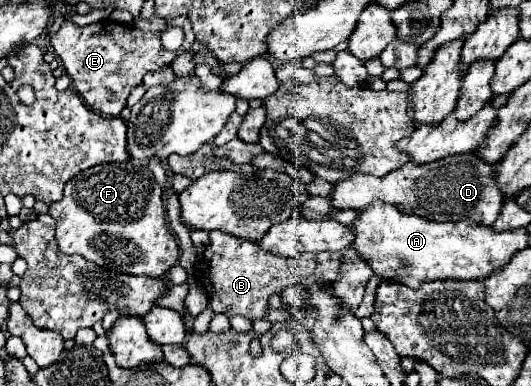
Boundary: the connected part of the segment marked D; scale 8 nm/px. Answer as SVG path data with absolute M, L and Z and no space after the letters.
M453 154L429 164L407 162L399 170L393 170L381 178L355 174L353 178L337 182L331 198L337 210L365 210L369 204L379 200L397 206L401 212L417 214L435 222L469 220L485 226L491 226L497 220L505 200L495 178L495 164L481 162L481 158L475 154Z

